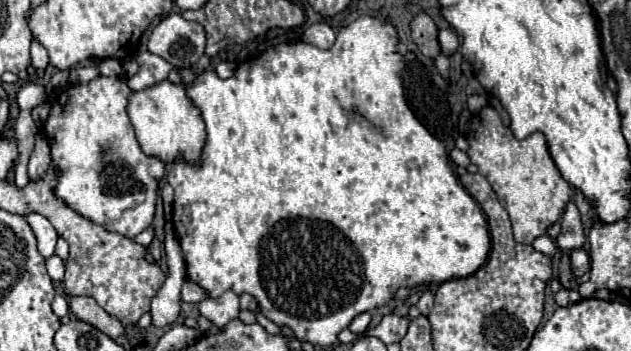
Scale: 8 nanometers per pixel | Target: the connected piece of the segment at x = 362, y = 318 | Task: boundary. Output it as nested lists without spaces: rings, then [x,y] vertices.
[[[360,313],[360,315],[356,315],[354,319],[352,319],[352,323],[350,323],[350,331],[354,333],[354,335],[362,335],[366,329],[368,329],[368,323],[370,323],[370,313]]]

